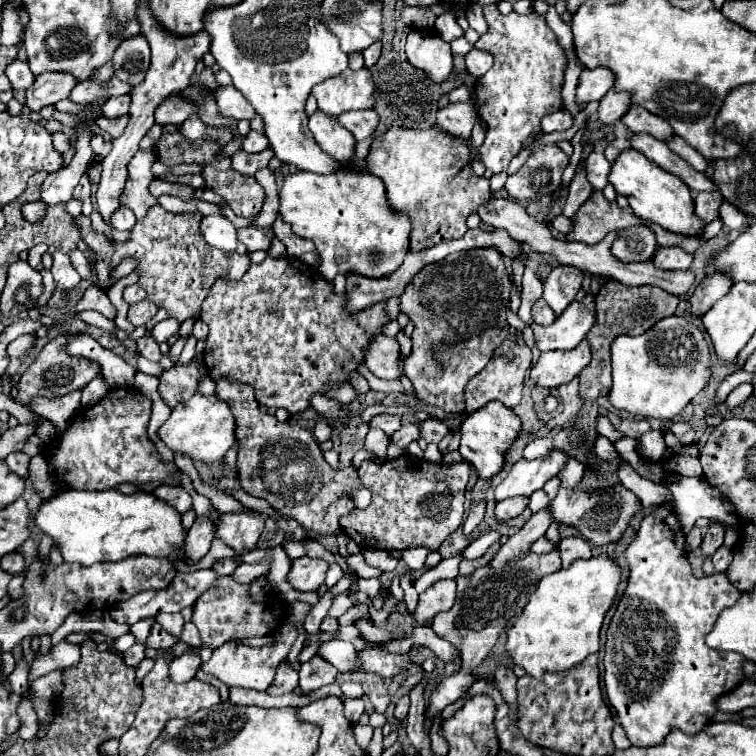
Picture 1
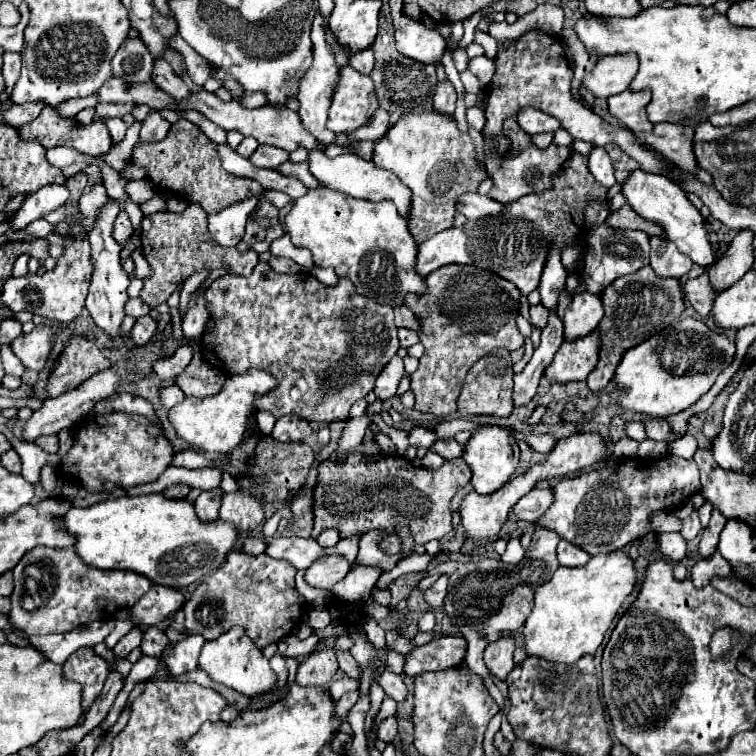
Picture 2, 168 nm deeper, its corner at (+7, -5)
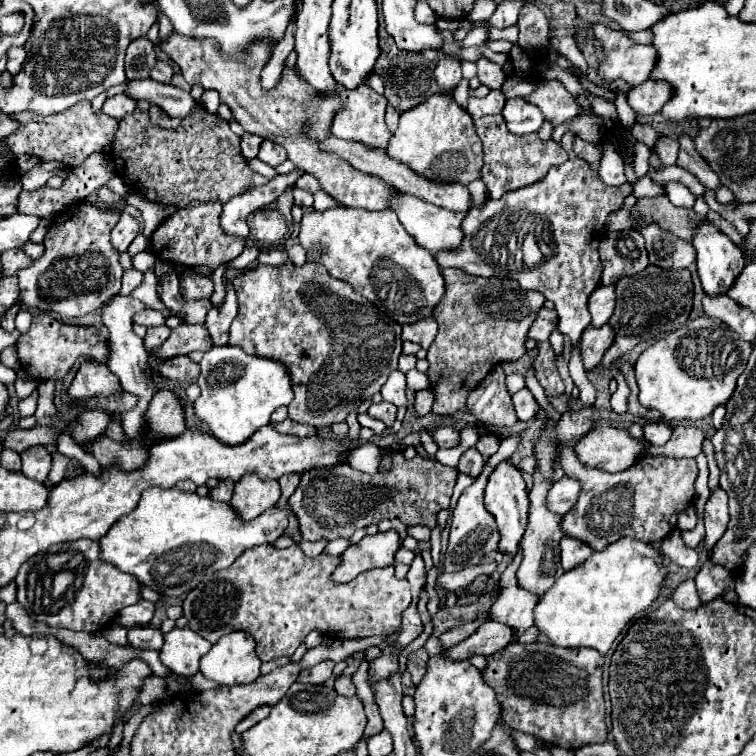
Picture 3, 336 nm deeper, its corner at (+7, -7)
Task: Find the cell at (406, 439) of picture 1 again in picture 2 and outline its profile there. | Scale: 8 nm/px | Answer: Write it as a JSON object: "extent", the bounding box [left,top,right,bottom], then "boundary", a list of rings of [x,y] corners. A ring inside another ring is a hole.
{"extent":[408,426,438,448],"boundary":[[[414,426],[414,430],[410,432],[408,440],[410,440],[410,446],[414,446],[414,448],[420,448],[420,446],[430,448],[430,446],[438,440],[438,436],[436,436],[436,432],[434,432],[432,428],[428,428],[428,426]]]}

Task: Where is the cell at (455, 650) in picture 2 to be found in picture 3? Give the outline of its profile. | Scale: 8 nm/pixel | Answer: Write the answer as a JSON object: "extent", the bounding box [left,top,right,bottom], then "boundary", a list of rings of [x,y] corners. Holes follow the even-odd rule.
{"extent":[442,622,514,662],"boundary":[[[484,622],[472,636],[468,636],[466,640],[462,640],[460,644],[448,648],[442,656],[460,662],[466,660],[474,654],[482,654],[482,656],[492,656],[494,652],[502,650],[506,644],[510,644],[514,640],[512,630],[506,624],[496,624],[496,622]]]}

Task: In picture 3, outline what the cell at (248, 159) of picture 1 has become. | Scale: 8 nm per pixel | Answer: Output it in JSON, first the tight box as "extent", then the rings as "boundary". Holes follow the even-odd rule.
{"extent":[258,140,286,168],"boundary":[[[264,140],[262,146],[260,146],[260,152],[258,152],[258,158],[262,162],[266,162],[266,164],[270,164],[270,166],[276,168],[278,164],[282,164],[286,160],[286,152],[278,144],[272,144],[270,140]]]}

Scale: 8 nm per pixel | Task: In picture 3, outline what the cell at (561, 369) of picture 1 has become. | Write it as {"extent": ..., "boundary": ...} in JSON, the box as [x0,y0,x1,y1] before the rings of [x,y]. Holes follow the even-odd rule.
{"extent":[580,324,614,370],"boundary":[[[604,324],[600,328],[588,326],[584,330],[584,334],[580,338],[580,356],[582,356],[586,370],[592,370],[600,364],[600,358],[610,348],[612,340],[614,340],[614,332],[608,324]]]}

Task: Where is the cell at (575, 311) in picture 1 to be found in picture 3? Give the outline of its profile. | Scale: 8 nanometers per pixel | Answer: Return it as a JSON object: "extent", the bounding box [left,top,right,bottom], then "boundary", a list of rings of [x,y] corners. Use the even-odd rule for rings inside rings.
{"extent":[588,286,614,328],"boundary":[[[598,286],[588,298],[588,312],[592,316],[592,326],[600,328],[608,322],[614,312],[614,286]]]}

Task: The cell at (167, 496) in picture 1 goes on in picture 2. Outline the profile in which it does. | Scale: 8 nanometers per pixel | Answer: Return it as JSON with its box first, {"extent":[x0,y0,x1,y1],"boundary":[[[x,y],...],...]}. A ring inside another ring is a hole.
{"extent":[164,484,192,498],"boundary":[[[174,484],[174,486],[170,486],[170,488],[164,490],[164,496],[170,496],[170,498],[186,498],[190,490],[192,488],[188,484]]]}

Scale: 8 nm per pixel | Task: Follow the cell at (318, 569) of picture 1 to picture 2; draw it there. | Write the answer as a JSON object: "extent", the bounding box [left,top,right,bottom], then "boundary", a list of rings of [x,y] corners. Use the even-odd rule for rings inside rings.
{"extent":[306,554,358,590],"boundary":[[[328,554],[322,556],[318,562],[314,562],[308,570],[306,570],[306,582],[314,588],[322,588],[322,590],[330,590],[336,582],[340,582],[354,566],[358,566],[356,562],[348,562],[344,556],[340,554]]]}

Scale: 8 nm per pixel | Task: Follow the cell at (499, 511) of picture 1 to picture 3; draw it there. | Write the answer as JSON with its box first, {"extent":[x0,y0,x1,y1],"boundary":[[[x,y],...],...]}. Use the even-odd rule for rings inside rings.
{"extent":[546,478,580,514],"boundary":[[[560,478],[552,484],[552,488],[548,490],[548,496],[546,496],[546,506],[550,512],[554,514],[564,514],[568,512],[576,500],[578,500],[578,494],[580,494],[580,486],[576,484],[576,480],[572,478]]]}

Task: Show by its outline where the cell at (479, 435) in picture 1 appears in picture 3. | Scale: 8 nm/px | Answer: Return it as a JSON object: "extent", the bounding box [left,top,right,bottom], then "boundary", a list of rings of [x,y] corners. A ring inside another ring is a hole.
{"extent":[484,460,530,556],"boundary":[[[502,460],[492,470],[492,474],[488,476],[488,484],[486,484],[486,492],[484,492],[484,502],[486,502],[488,512],[492,512],[492,516],[496,518],[498,528],[500,528],[500,534],[502,534],[502,540],[500,540],[498,548],[504,554],[508,552],[508,554],[514,556],[516,554],[516,548],[518,548],[518,542],[524,536],[524,528],[526,528],[526,522],[528,522],[528,506],[530,506],[530,500],[528,500],[528,490],[526,490],[522,472],[510,460]]]}

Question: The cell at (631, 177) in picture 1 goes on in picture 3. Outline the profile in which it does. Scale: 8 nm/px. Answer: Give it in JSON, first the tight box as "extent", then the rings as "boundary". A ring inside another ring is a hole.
{"extent":[692,220,746,296],"boundary":[[[708,220],[694,224],[692,230],[694,230],[692,244],[696,248],[696,266],[698,266],[698,276],[704,286],[704,292],[710,296],[726,294],[726,290],[732,286],[732,280],[736,280],[736,276],[742,272],[746,264],[746,260],[742,258],[744,256],[742,250],[736,244],[732,244],[732,240]]]}

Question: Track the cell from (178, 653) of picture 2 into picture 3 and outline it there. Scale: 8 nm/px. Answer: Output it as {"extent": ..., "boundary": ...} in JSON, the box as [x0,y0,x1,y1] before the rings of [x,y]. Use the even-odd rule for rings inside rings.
{"extent":[160,628,212,676],"boundary":[[[174,628],[172,632],[164,634],[164,646],[160,650],[162,664],[182,676],[192,676],[198,672],[200,656],[204,656],[212,644],[204,640],[190,628]]]}

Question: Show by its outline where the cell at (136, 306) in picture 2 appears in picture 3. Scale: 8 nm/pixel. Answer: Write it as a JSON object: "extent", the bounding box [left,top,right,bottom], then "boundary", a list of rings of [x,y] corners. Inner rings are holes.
{"extent":[134,308,166,326],"boundary":[[[146,308],[146,310],[140,310],[140,312],[134,316],[134,322],[136,322],[136,324],[142,324],[142,326],[158,326],[158,324],[164,324],[166,318],[164,318],[162,312]]]}

